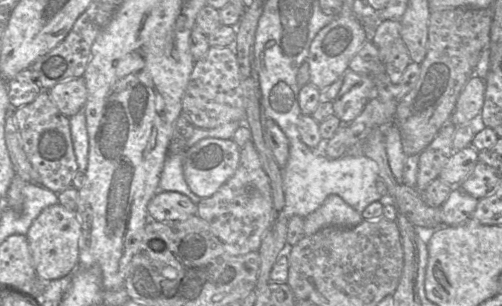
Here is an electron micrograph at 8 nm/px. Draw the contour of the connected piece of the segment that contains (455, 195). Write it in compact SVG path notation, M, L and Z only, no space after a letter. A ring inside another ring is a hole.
M459 186L453 187L447 200L441 206L443 225L456 226L473 218L478 201Z

